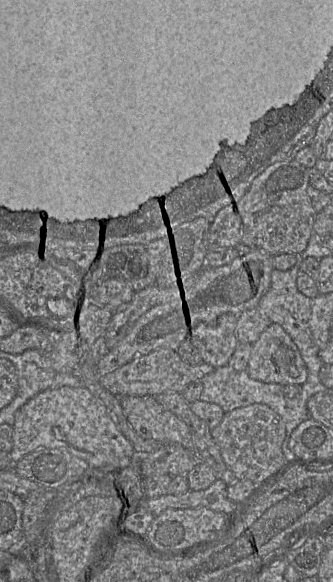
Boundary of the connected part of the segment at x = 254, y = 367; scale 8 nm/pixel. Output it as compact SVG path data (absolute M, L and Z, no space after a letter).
M276 323L268 325L258 339L251 344L246 371L251 379L282 386L302 385L307 379L307 369L297 345L289 334Z

